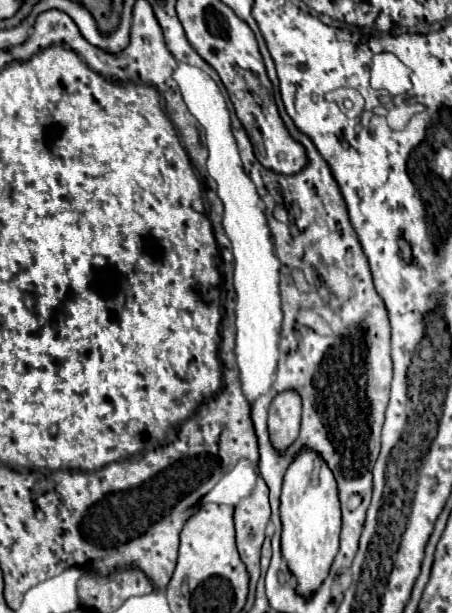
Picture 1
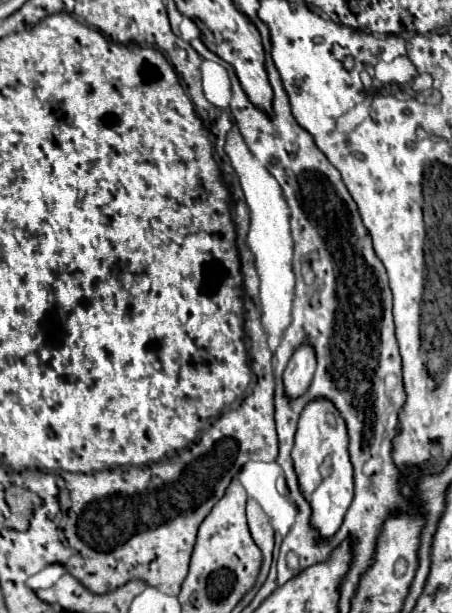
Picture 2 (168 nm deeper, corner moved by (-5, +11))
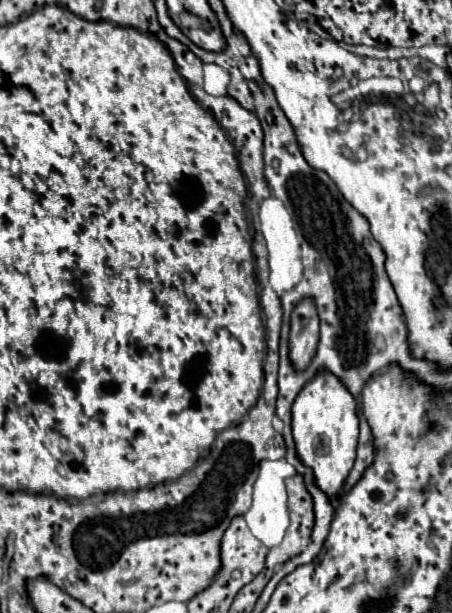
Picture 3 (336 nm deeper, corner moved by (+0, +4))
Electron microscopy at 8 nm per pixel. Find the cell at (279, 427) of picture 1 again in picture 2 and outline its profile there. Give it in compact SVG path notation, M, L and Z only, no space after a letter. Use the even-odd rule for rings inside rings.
M309 345L299 347L293 357L289 359L289 365L283 373L283 385L285 385L285 397L297 399L303 393L307 393L311 385L311 377L315 373L315 351Z

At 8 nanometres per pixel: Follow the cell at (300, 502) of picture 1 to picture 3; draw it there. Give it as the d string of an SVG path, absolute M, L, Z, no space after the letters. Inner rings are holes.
M318 372L304 384L292 404L292 432L300 460L314 470L316 484L330 498L336 498L356 458L358 412L356 398L332 372Z

